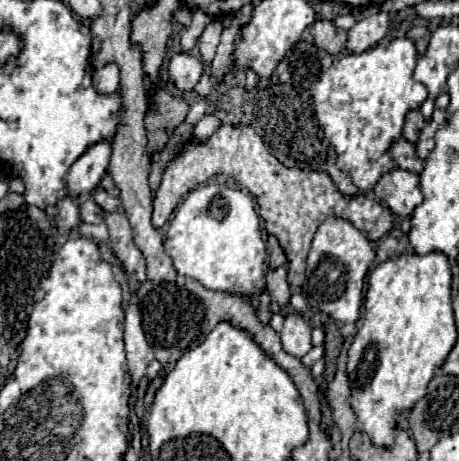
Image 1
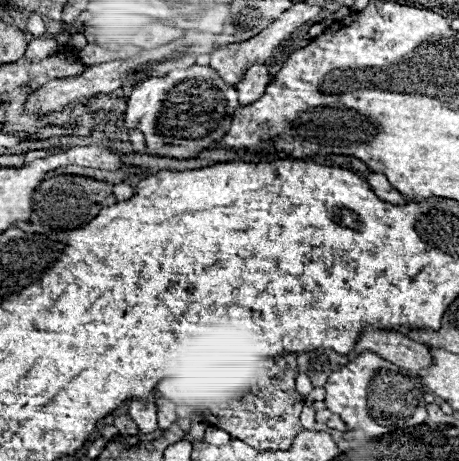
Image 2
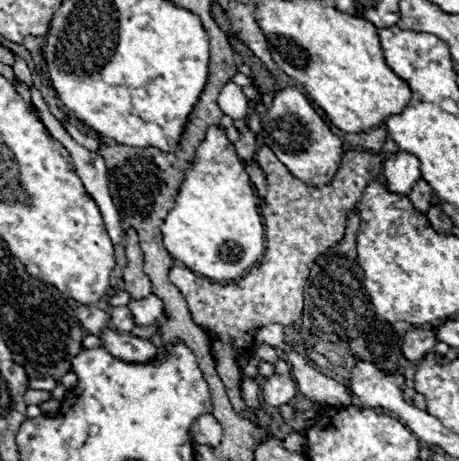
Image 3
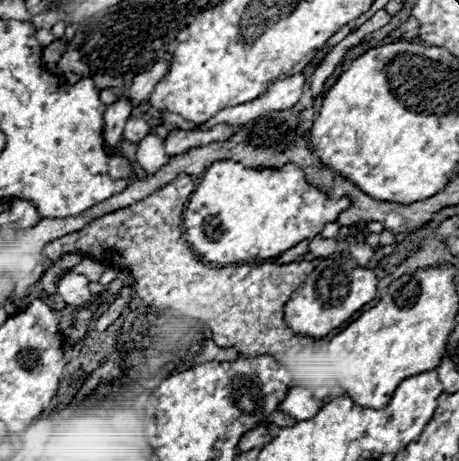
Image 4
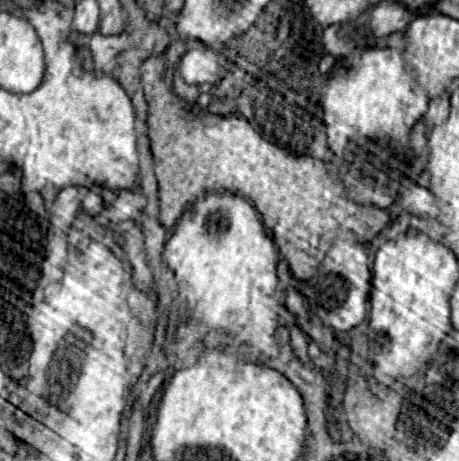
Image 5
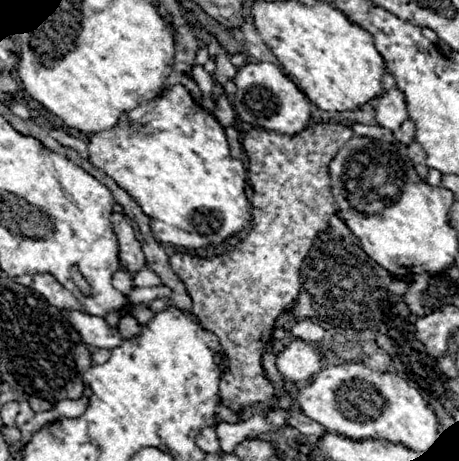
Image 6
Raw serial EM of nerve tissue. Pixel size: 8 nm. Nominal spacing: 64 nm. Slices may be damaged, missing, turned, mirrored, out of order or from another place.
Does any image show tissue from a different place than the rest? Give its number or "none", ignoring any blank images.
2

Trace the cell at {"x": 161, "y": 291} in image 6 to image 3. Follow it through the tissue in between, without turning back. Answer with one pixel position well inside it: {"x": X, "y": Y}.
{"x": 149, "y": 308}

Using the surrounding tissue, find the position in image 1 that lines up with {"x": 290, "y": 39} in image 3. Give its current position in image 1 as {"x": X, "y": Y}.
{"x": 377, "y": 365}

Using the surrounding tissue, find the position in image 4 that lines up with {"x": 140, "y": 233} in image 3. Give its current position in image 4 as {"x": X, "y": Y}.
{"x": 224, "y": 141}

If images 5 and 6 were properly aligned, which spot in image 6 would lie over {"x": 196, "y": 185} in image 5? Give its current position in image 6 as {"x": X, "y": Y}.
{"x": 219, "y": 271}

